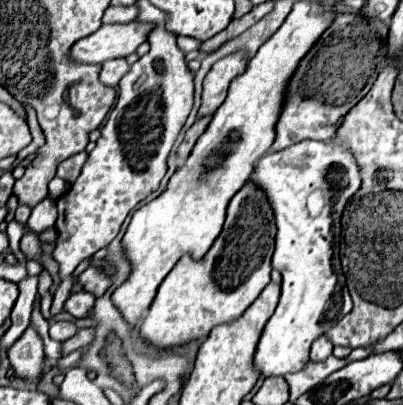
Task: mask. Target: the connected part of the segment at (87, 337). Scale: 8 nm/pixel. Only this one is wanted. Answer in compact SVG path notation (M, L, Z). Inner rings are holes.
M82 328L72 338L62 343L63 355L80 349L89 344L94 338L94 330L92 328Z

